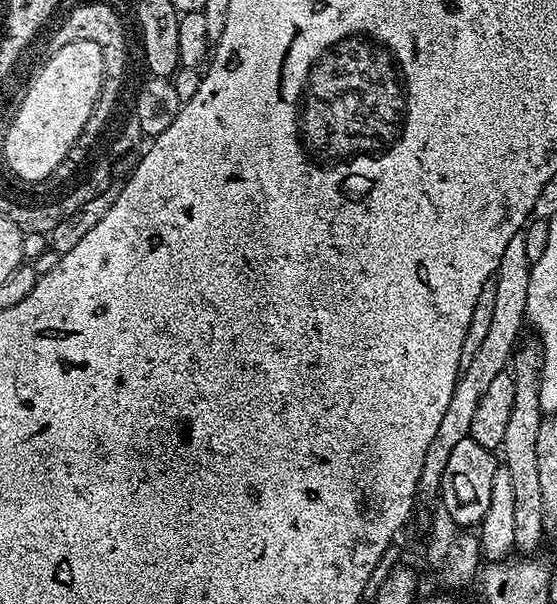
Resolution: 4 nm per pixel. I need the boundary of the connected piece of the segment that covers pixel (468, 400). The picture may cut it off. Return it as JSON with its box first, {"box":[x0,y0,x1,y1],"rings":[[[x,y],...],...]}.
{"box":[417,233,531,499],"rings":[[[523,233],[511,236],[507,249],[499,260],[499,268],[495,275],[497,287],[495,288],[495,313],[491,316],[491,325],[487,331],[487,337],[483,344],[479,344],[479,352],[471,356],[471,364],[467,364],[460,371],[455,392],[451,392],[451,404],[447,404],[447,412],[443,412],[443,421],[435,431],[435,440],[425,453],[421,475],[417,481],[418,495],[423,499],[433,498],[442,493],[443,472],[447,468],[447,456],[451,456],[451,448],[459,444],[459,440],[469,437],[471,420],[475,417],[475,407],[479,405],[479,399],[483,392],[490,386],[495,376],[506,373],[510,365],[513,351],[519,341],[517,333],[521,325],[526,325],[525,309],[527,308],[527,280],[529,279],[529,267],[531,263],[527,258],[526,245]]]}

